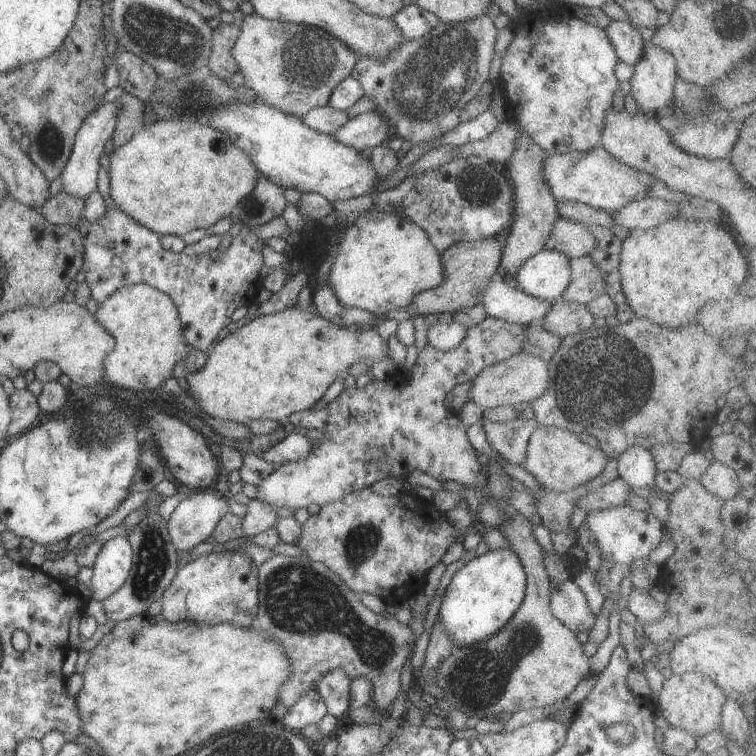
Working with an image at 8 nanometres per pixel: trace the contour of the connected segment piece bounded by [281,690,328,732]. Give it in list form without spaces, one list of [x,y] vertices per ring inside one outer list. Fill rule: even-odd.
[[[310,690],[294,706],[287,708],[281,720],[284,727],[299,732],[308,724],[320,722],[327,713],[327,706],[318,691]]]

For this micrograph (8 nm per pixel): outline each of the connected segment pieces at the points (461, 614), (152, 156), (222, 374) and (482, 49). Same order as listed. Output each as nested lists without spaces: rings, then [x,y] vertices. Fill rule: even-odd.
[[[511,548],[490,550],[462,566],[450,580],[442,596],[437,616],[446,626],[455,646],[470,646],[496,632],[514,616],[526,594],[527,576],[519,556]]]
[[[188,118],[183,120],[156,120],[156,122],[148,124],[148,126],[143,126],[138,134],[134,134],[134,138],[128,140],[128,144],[122,144],[120,148],[113,150],[110,155],[110,162],[110,198],[112,198],[116,207],[130,216],[132,220],[138,222],[138,224],[158,233],[160,236],[174,235],[183,237],[186,233],[192,232],[193,230],[207,229],[222,218],[234,215],[234,210],[238,204],[240,204],[240,201],[244,200],[246,196],[250,196],[250,192],[252,192],[254,186],[256,186],[256,180],[258,180],[261,175],[261,173],[258,172],[258,168],[250,162],[250,158],[248,158],[226,134],[222,134],[220,130],[214,130],[212,126],[208,126],[206,123]]]
[[[300,306],[282,312],[260,315],[246,326],[238,328],[213,346],[202,370],[188,374],[188,391],[200,406],[200,412],[210,418],[247,425],[250,420],[271,420],[284,423],[291,414],[313,407],[339,377],[346,375],[350,366],[365,359],[388,358],[388,341],[373,328],[348,328],[314,314]]]
[[[487,15],[482,16],[482,18],[476,18],[476,20],[464,20],[464,22],[454,24],[440,21],[440,24],[438,24],[436,28],[432,28],[428,34],[424,34],[424,36],[417,39],[409,39],[409,41],[404,42],[402,46],[390,50],[390,54],[388,54],[386,60],[374,60],[374,58],[370,58],[370,56],[366,56],[366,58],[357,58],[354,70],[351,72],[351,77],[356,78],[356,80],[360,82],[362,90],[364,90],[364,96],[368,96],[368,98],[376,104],[376,110],[391,123],[393,135],[406,140],[406,142],[410,142],[413,147],[420,146],[420,144],[428,144],[428,142],[434,142],[434,140],[442,138],[446,132],[450,132],[452,128],[456,128],[456,126],[461,123],[460,114],[462,114],[462,109],[468,104],[469,100],[472,100],[477,96],[482,85],[487,81],[490,62],[492,62],[494,56],[496,34],[498,34],[498,30],[493,20]]]

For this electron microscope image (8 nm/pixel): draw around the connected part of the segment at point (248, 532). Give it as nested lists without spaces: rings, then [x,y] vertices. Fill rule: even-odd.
[[[258,498],[252,499],[247,504],[247,513],[242,519],[242,532],[248,540],[256,534],[272,528],[279,521],[278,507],[270,506]]]

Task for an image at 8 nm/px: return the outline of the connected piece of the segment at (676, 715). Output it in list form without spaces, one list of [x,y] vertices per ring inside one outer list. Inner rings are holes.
[[[700,673],[672,675],[663,682],[658,709],[671,727],[681,728],[696,738],[721,726],[722,707],[728,697],[707,676]]]

